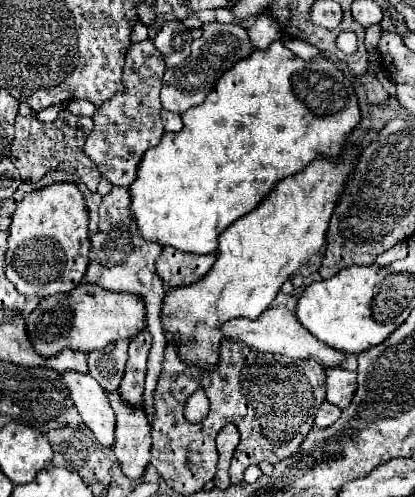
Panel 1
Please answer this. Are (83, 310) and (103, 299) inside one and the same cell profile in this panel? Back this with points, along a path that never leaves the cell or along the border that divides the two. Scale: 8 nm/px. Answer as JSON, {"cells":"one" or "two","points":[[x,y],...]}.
{"cells":"one","points":[[87,308]]}

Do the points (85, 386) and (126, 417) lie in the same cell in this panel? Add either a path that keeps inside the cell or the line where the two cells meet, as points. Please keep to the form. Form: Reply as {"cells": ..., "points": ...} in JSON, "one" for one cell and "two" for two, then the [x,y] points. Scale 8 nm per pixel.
{"cells":"two","points":[[108,395],[108,399],[110,400],[111,406],[113,407],[116,416],[116,426],[114,431],[115,443],[113,446]]}

